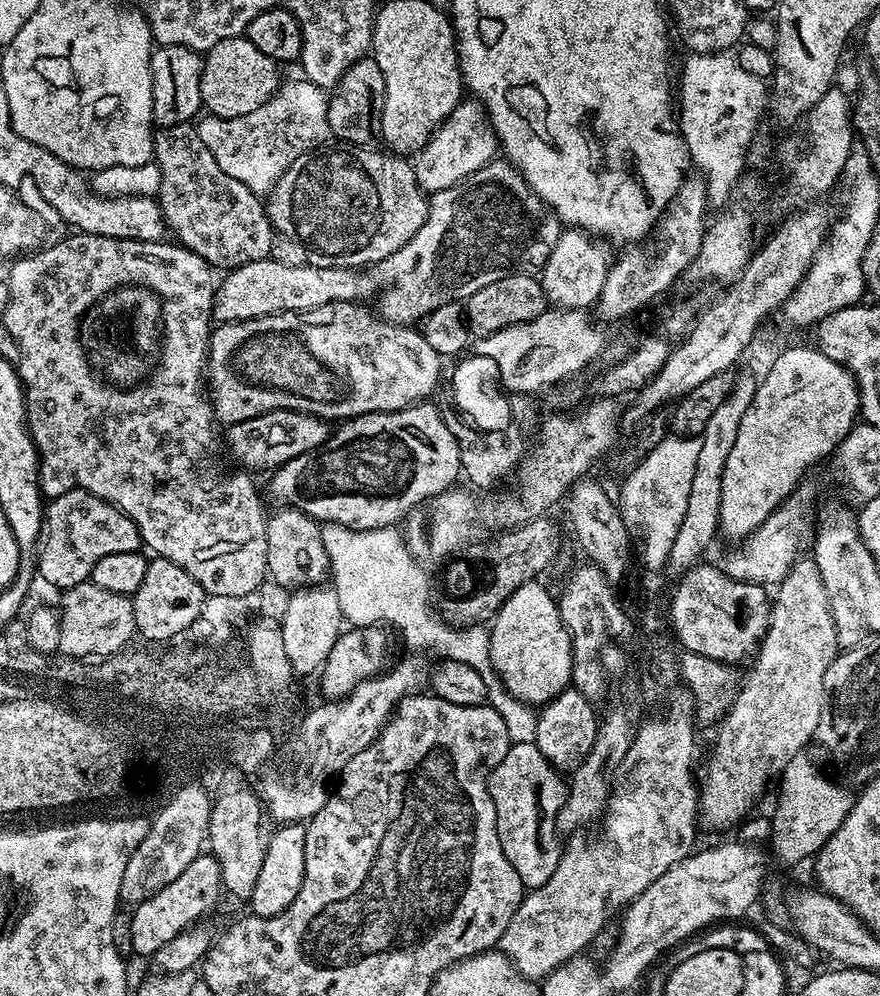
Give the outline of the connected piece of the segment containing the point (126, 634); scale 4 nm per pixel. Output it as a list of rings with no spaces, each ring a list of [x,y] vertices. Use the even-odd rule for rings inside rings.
[[[85,582],[73,588],[63,589],[58,607],[60,629],[59,651],[75,658],[105,658],[127,649],[132,636],[137,635],[134,622],[134,606],[130,596],[110,594],[102,586]]]

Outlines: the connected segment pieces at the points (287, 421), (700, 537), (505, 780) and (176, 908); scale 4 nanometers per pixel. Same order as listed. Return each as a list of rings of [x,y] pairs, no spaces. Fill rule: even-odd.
[[[286,407],[273,412],[263,412],[253,420],[243,420],[237,424],[227,425],[228,448],[237,460],[237,465],[245,469],[268,468],[275,470],[282,467],[290,458],[298,458],[298,454],[306,454],[310,450],[320,448],[330,435],[329,421],[309,413],[295,412]]]
[[[741,371],[740,376],[733,379],[730,393],[724,398],[724,402],[714,410],[709,418],[705,430],[701,434],[701,446],[696,461],[690,494],[688,495],[688,506],[674,538],[672,550],[668,558],[669,569],[684,572],[697,563],[701,556],[711,544],[714,536],[718,534],[721,502],[721,474],[725,468],[725,460],[734,446],[734,440],[738,434],[738,427],[741,426],[742,415],[750,406],[753,394],[756,393],[758,381],[748,371]]]
[[[535,743],[512,744],[506,758],[502,758],[502,762],[498,762],[495,770],[488,773],[488,793],[492,795],[494,802],[496,829],[501,850],[506,854],[510,866],[514,866],[525,889],[540,888],[554,874],[560,861],[561,849],[559,847],[544,848],[544,843],[547,842],[548,835],[553,835],[556,815],[568,793],[565,777],[557,772],[544,755],[536,749]]]
[[[201,854],[174,878],[154,898],[146,902],[135,905],[133,916],[130,916],[130,935],[132,938],[132,952],[135,955],[150,958],[158,946],[163,946],[165,942],[170,942],[178,934],[182,934],[186,929],[193,927],[212,907],[216,900],[221,899],[222,885],[220,878],[219,863],[211,854]]]

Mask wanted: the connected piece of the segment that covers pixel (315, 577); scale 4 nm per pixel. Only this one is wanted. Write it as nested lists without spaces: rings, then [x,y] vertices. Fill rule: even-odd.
[[[280,506],[277,512],[267,517],[268,533],[266,534],[266,562],[268,563],[268,576],[276,583],[280,583],[286,589],[310,588],[320,586],[329,579],[330,569],[326,546],[322,546],[322,527],[312,517],[302,510]]]

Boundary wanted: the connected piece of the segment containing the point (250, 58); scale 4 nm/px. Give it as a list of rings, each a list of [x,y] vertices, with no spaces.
[[[247,35],[218,41],[213,48],[203,53],[202,59],[204,65],[200,103],[205,113],[220,116],[223,120],[258,110],[258,106],[265,104],[282,83],[277,61],[266,58],[266,54],[262,54],[262,50],[258,50],[258,46],[254,46]]]

